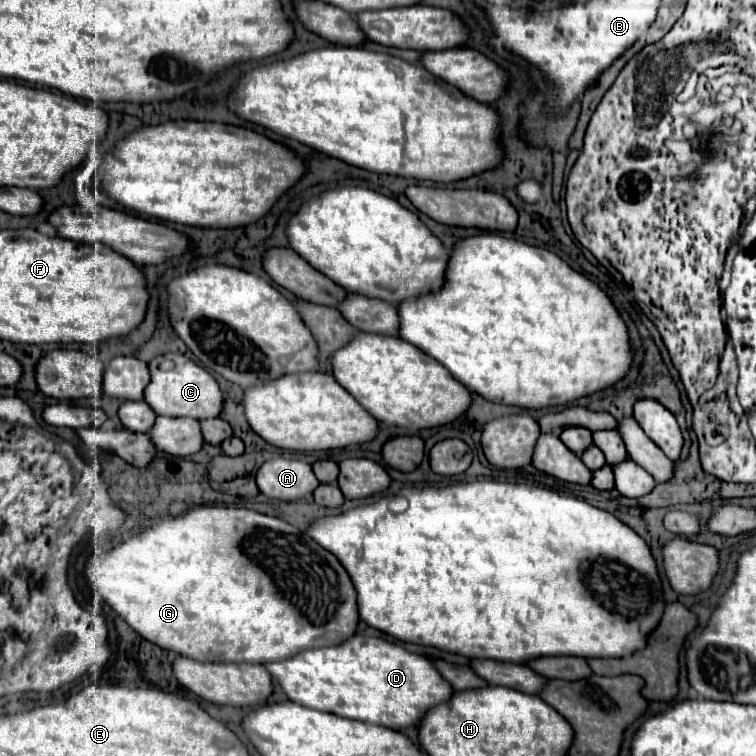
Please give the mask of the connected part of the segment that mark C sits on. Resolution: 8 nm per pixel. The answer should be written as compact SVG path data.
M186 356L172 358L174 366L170 370L160 370L158 364L162 358L154 358L148 362L150 370L150 382L144 388L144 402L156 412L156 414L168 414L168 416L190 416L196 420L214 418L220 414L222 408L222 392L216 384L216 380L198 364L188 360Z

